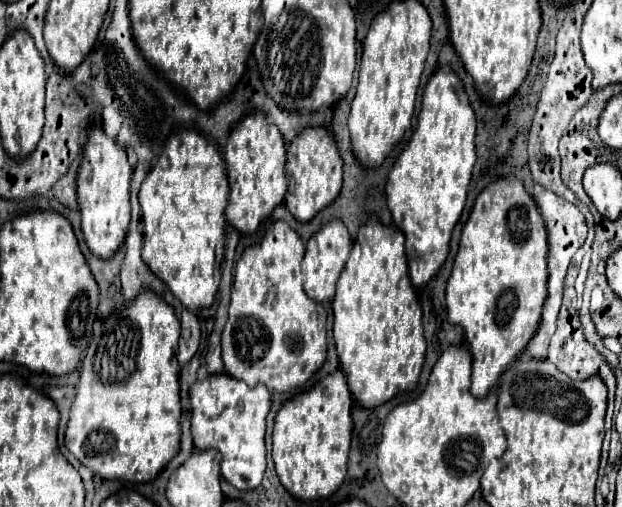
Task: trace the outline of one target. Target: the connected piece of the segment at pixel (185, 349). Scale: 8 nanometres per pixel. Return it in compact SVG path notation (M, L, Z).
M190 310L182 312L180 322L182 322L182 334L180 334L180 346L178 346L178 362L186 364L200 346L200 324Z

